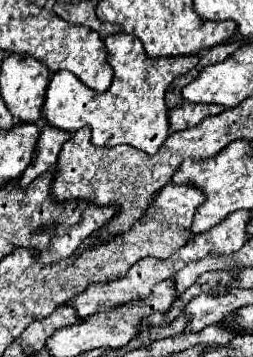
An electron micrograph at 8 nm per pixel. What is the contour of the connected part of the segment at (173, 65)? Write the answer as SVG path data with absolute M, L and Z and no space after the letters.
M127 33L108 36L104 44L108 51L107 61L115 73L111 89L105 93L95 93L87 85L81 85L73 73L55 73L49 81L41 115L47 125L67 133L89 127L93 133L91 143L95 147L131 145L149 155L155 155L169 135L169 111L163 99L165 91L177 75L191 71L197 65L199 57L187 55L149 59L143 51L141 41Z

